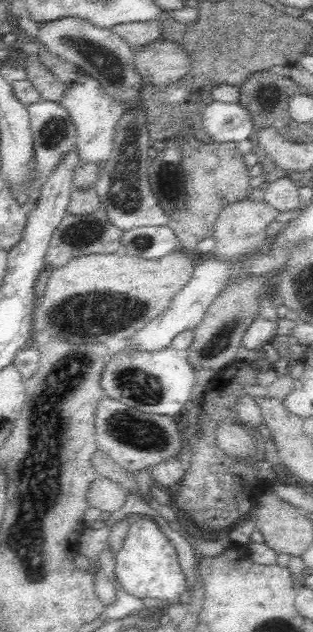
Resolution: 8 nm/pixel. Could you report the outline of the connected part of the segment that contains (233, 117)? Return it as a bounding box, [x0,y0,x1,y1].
[201,101,251,143]

